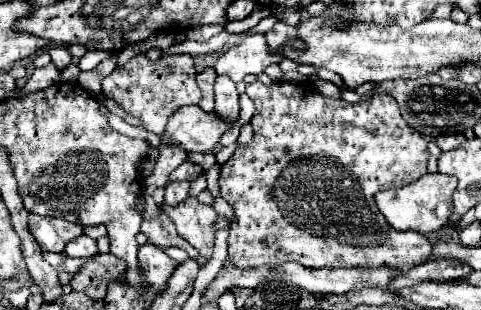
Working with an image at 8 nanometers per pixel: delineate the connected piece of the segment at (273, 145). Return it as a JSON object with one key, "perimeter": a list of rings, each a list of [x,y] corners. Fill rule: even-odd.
{"perimeter":[[[256,80],[254,84],[246,86],[246,94],[254,100],[256,112],[250,120],[254,128],[254,138],[248,146],[238,146],[236,152],[228,162],[222,164],[220,168],[220,194],[222,198],[234,208],[234,222],[230,226],[230,240],[228,240],[228,256],[234,266],[238,268],[258,268],[258,266],[282,266],[284,262],[298,262],[306,268],[390,268],[396,272],[408,272],[432,258],[432,244],[424,234],[418,232],[398,232],[394,230],[382,212],[378,212],[378,206],[374,202],[374,194],[380,190],[390,190],[390,188],[400,188],[402,184],[418,180],[418,176],[424,176],[426,170],[426,160],[428,160],[428,148],[424,136],[408,126],[400,114],[398,102],[390,94],[376,94],[374,98],[366,102],[356,102],[350,104],[342,98],[334,100],[324,94],[320,94],[310,80],[306,82],[272,82],[272,84],[262,84]]]}

